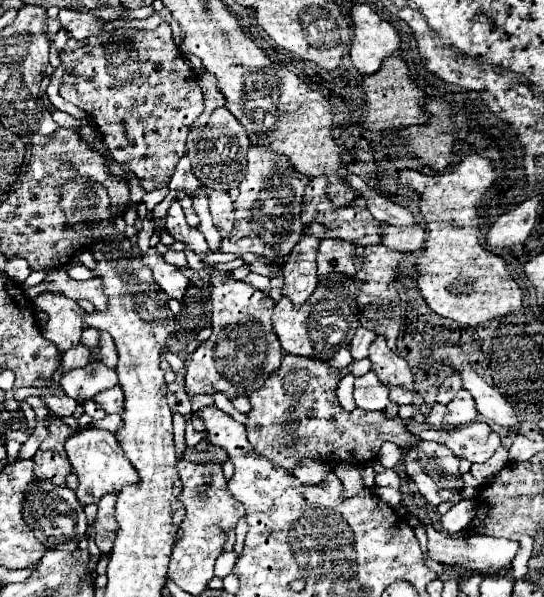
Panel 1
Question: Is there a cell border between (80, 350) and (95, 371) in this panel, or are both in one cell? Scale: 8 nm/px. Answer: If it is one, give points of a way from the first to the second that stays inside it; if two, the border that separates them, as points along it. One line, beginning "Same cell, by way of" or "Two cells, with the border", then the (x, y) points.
Two cells, with the border (64, 371), (68, 371), (74, 368), (81, 368), (83, 367), (83, 365), (90, 363), (91, 359)

